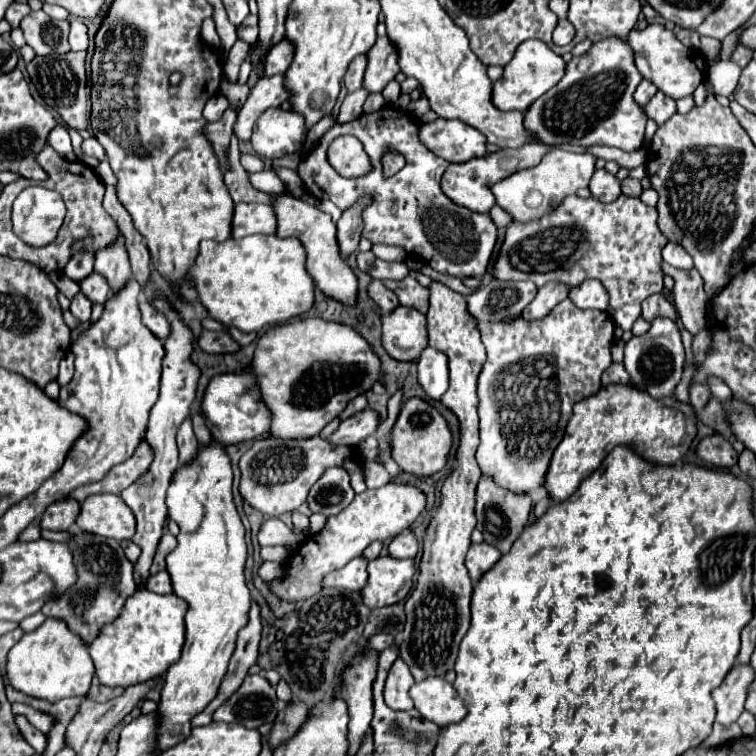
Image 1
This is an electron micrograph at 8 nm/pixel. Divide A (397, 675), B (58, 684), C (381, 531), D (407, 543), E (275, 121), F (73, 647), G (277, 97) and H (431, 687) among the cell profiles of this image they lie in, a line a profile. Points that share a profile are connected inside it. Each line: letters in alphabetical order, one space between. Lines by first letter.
A
B F
C
D
E
G
H

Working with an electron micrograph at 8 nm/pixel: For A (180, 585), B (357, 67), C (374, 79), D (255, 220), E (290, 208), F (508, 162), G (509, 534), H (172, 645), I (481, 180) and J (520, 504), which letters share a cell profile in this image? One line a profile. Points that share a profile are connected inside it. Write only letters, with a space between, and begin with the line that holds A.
A
B
C
D
E
F I
G J
H

